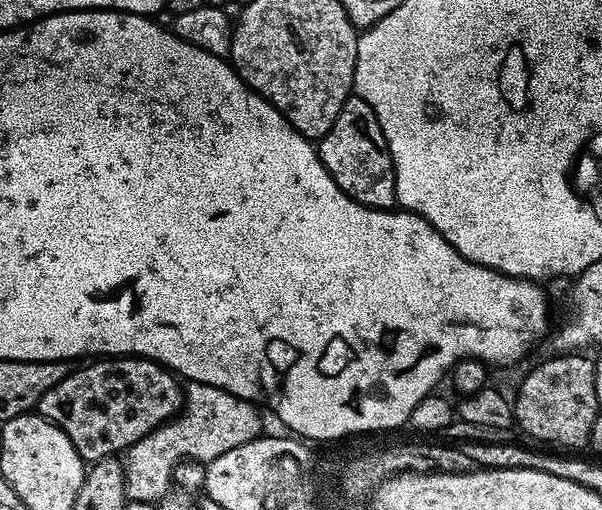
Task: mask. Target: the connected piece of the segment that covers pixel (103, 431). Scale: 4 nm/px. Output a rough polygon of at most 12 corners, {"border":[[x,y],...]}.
{"border":[[99,358],[37,412],[84,462],[126,453],[182,409],[176,373]]}

